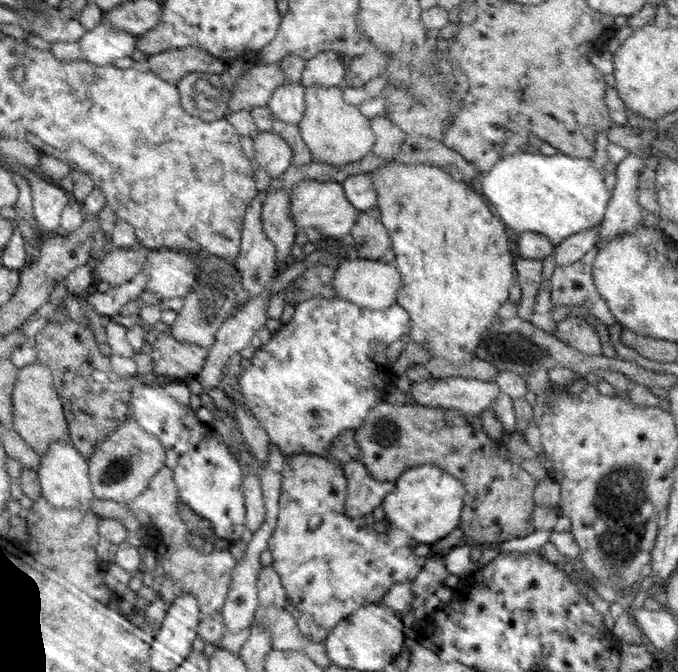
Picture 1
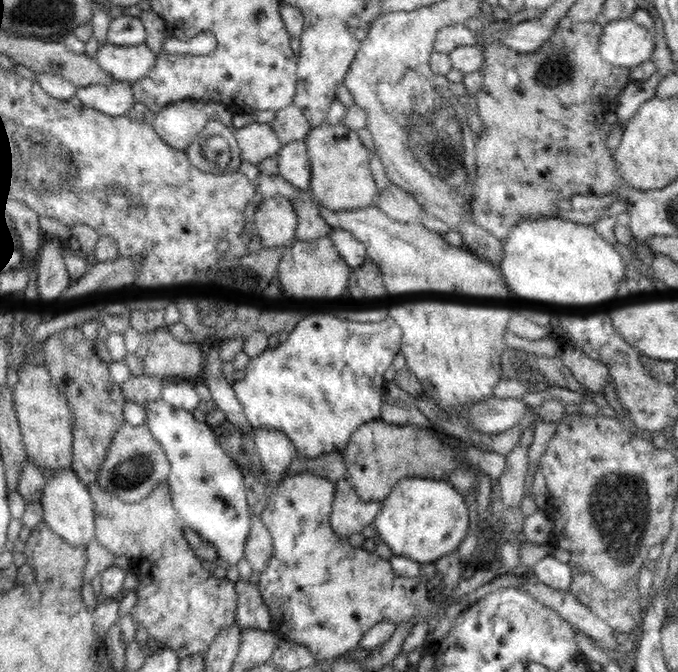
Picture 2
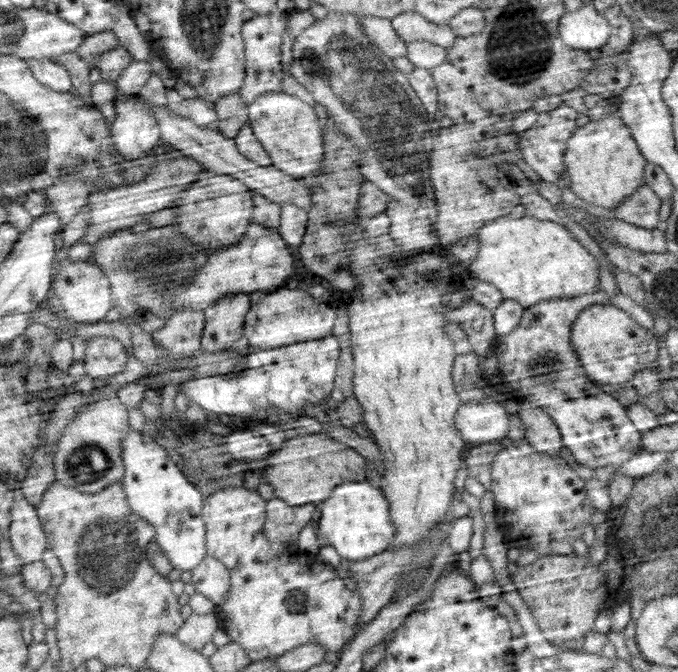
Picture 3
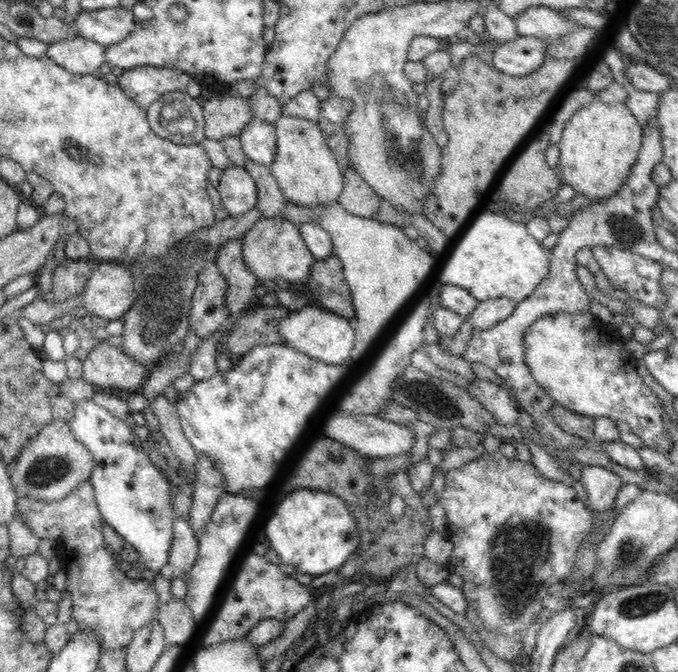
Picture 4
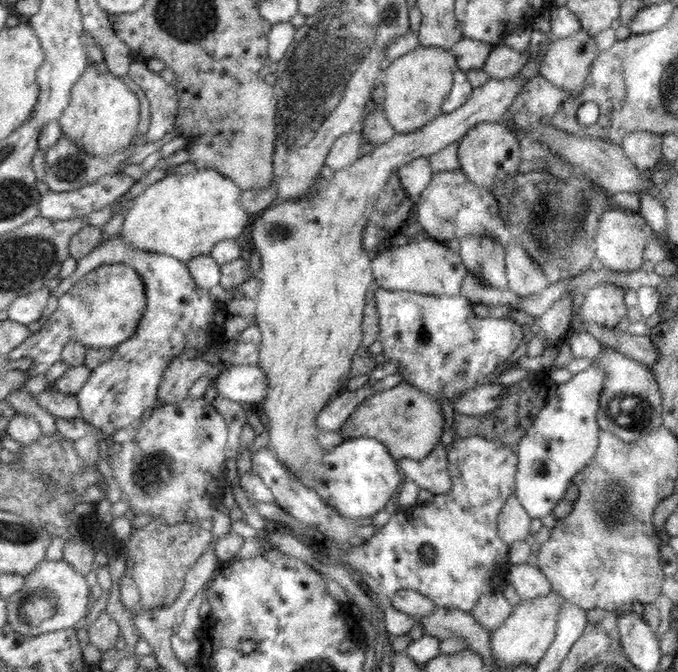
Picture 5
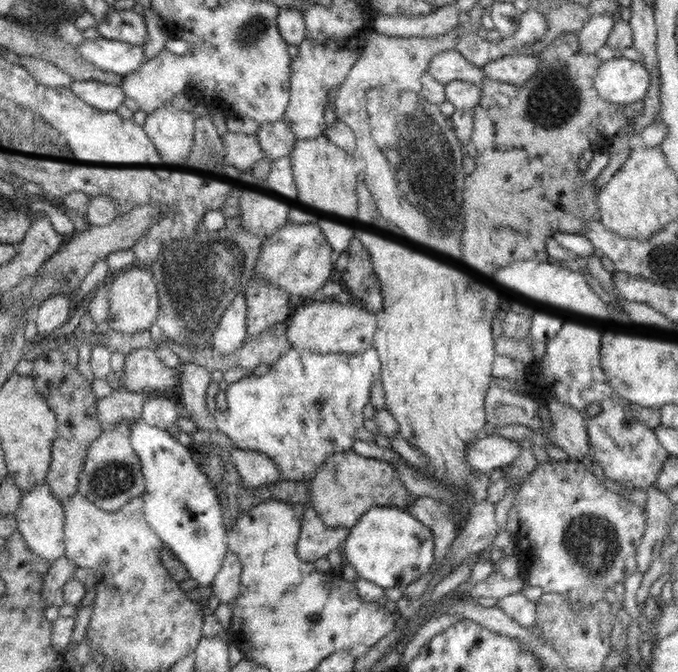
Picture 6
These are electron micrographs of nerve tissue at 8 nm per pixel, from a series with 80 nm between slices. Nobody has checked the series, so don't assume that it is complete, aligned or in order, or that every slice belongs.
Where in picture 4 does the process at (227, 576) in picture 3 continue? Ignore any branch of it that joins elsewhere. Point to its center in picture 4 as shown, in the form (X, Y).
(185, 552)

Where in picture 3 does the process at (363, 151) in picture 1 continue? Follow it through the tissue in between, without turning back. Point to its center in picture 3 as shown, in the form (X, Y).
(292, 134)

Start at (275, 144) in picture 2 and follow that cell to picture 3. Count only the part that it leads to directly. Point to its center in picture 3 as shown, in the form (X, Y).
(196, 110)

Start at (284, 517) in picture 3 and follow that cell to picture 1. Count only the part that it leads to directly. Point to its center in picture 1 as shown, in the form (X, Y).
(364, 494)

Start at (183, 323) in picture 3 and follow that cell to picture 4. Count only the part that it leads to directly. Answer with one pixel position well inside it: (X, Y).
(208, 312)

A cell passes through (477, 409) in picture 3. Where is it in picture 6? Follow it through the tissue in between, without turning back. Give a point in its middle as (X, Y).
(488, 452)

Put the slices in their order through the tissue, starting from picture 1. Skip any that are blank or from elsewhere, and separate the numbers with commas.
1, 4, 2, 6, 5, 3

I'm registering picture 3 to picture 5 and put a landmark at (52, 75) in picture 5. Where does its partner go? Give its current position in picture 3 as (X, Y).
(655, 112)

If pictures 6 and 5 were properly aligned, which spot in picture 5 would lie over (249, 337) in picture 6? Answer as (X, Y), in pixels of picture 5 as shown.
(496, 276)

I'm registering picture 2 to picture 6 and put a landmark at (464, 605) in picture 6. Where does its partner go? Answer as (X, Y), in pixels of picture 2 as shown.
(497, 573)

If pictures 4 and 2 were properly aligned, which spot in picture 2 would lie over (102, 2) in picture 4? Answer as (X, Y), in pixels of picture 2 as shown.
(131, 38)

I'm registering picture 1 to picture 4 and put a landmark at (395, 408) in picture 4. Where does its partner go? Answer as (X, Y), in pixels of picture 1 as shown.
(491, 365)

